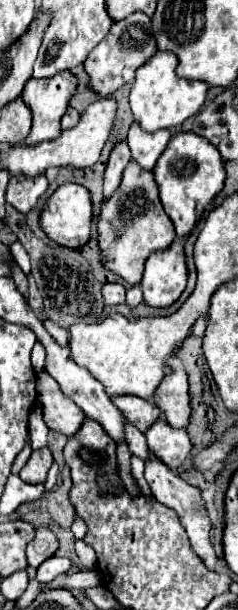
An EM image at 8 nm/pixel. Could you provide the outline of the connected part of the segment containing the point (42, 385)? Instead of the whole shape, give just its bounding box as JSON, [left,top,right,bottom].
[37,371,85,437]

